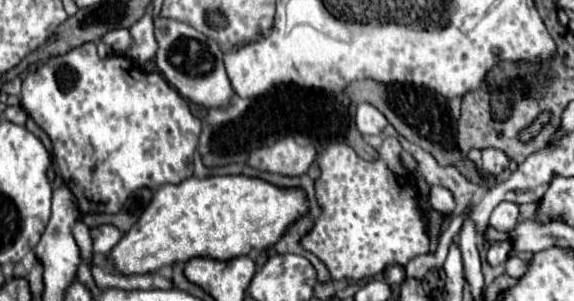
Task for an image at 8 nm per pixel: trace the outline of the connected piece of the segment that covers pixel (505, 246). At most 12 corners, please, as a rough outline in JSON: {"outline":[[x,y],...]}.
{"outline":[[510,239],[496,241],[488,249],[488,263],[500,265],[512,253]]}

